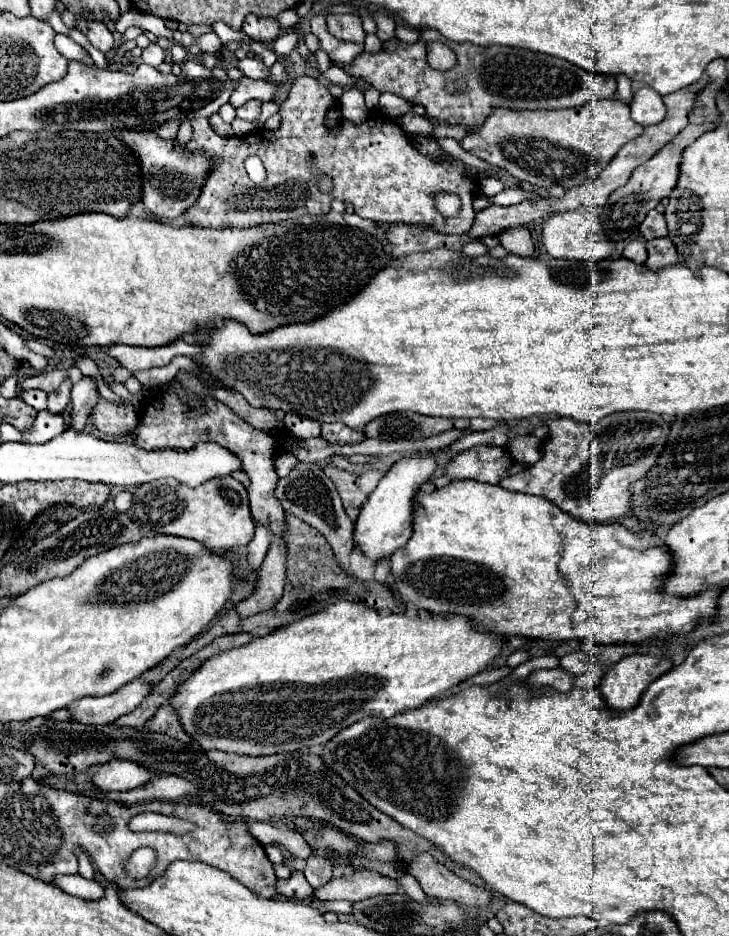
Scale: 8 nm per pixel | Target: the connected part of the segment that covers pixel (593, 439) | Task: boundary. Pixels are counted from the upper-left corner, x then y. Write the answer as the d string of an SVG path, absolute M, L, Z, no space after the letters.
M617 412L605 416L595 424L583 424L571 418L555 418L549 420L547 426L549 426L549 436L543 446L543 458L535 462L531 468L511 478L503 478L501 486L513 492L525 492L547 498L563 512L571 514L575 520L581 522L605 522L613 516L629 514L629 502L631 502L629 484L635 482L639 476L647 474L647 468L651 468L651 464L655 464L659 456L655 452L663 448L669 434L669 424L663 420L661 414L653 414L653 412Z

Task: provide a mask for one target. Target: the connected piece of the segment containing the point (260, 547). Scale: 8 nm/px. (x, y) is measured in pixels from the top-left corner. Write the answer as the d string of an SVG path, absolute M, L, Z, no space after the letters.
M257 526L255 536L253 536L251 544L247 546L247 562L253 572L257 572L257 568L261 566L261 562L267 554L267 548L269 548L269 540L271 540L271 532L267 532L267 528L263 528L263 526Z

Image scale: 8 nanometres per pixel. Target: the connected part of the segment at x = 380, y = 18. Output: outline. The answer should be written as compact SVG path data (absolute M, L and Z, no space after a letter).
M375 12L373 18L377 22L377 36L379 36L381 42L387 42L387 40L395 38L395 20L389 14Z

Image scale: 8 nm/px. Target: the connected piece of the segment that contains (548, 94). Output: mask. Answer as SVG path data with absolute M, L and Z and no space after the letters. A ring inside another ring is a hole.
M423 28L421 40L415 44L399 42L395 50L381 48L379 52L361 52L355 60L343 68L355 78L367 80L379 92L391 92L405 98L409 104L421 104L429 120L465 126L467 132L475 132L483 126L483 120L495 108L509 110L561 110L591 104L595 100L613 98L617 82L613 76L593 74L567 60L511 48L511 46L475 46L457 44L445 40L443 34ZM431 40L443 40L455 54L457 66L449 72L429 68L425 60L425 44Z

